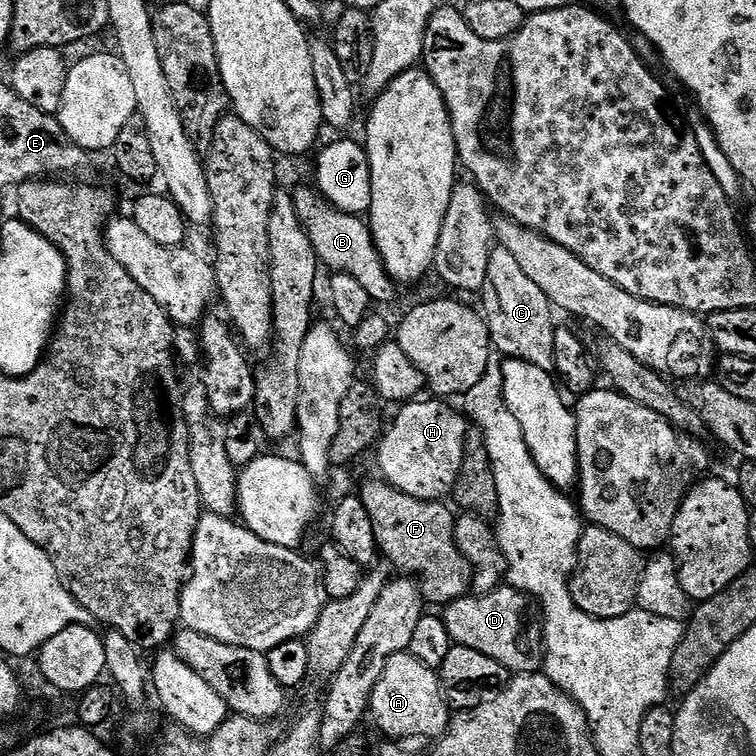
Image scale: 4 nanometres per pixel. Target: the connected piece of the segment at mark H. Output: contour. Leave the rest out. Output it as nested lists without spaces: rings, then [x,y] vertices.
[[[417,398],[405,403],[399,409],[396,421],[381,435],[378,441],[380,448],[380,472],[379,475],[398,490],[410,494],[419,500],[443,501],[451,493],[456,484],[458,474],[462,470],[462,458],[464,457],[464,442],[470,435],[470,424],[459,411],[451,408],[451,403],[440,398],[424,400]]]

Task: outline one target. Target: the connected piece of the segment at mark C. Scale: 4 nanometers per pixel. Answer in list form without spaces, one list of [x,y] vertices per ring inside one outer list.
[[[496,246],[490,254],[486,270],[486,282],[478,293],[478,299],[484,303],[482,315],[488,323],[488,333],[492,347],[501,357],[509,360],[525,360],[536,367],[551,373],[554,369],[554,334],[557,321],[552,321],[554,305],[548,301],[546,294],[538,290],[530,278],[522,271],[510,254],[510,250]]]

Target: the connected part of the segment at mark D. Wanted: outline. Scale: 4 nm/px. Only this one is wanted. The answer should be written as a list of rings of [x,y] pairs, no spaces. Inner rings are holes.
[[[501,586],[485,596],[469,594],[453,600],[443,609],[442,619],[449,631],[453,645],[469,648],[478,654],[486,654],[486,658],[494,658],[502,667],[512,674],[527,674],[537,671],[538,657],[544,646],[544,629],[542,627],[542,612],[531,596],[520,592],[511,586]]]

